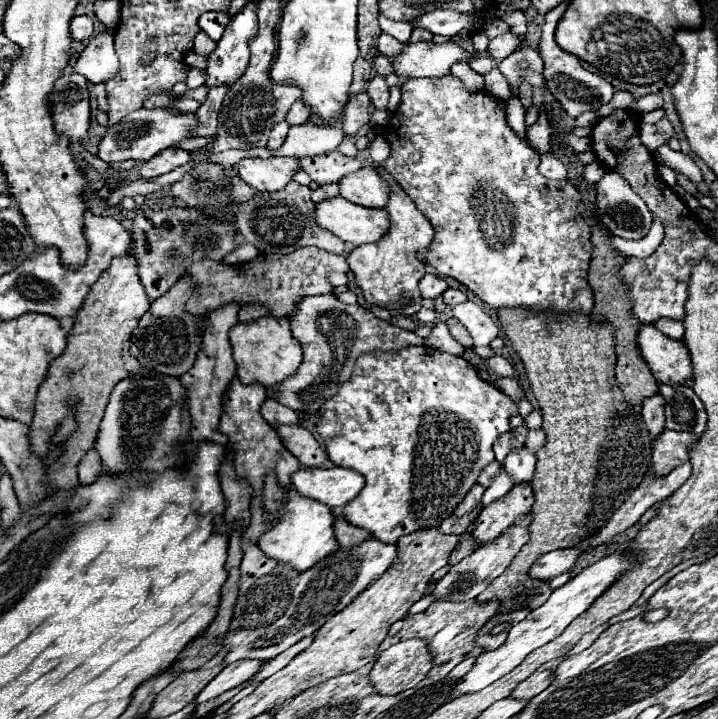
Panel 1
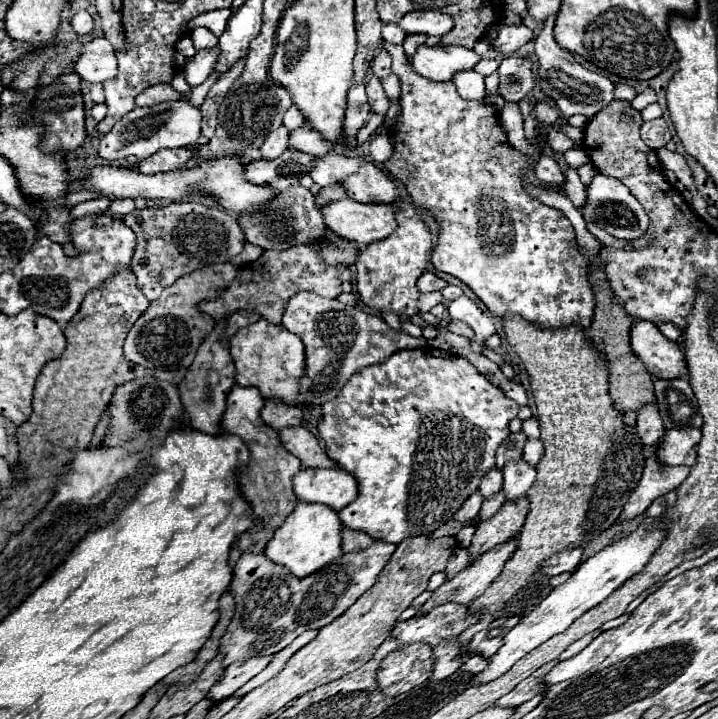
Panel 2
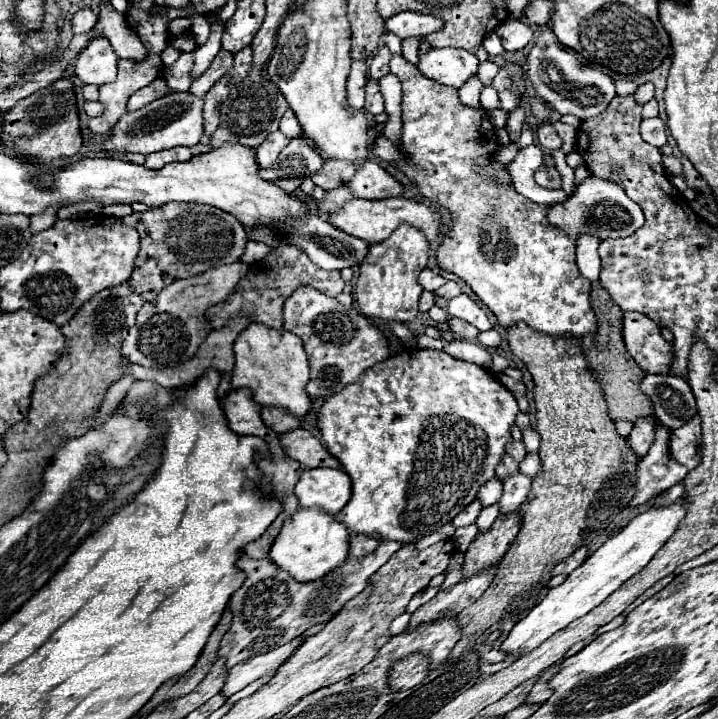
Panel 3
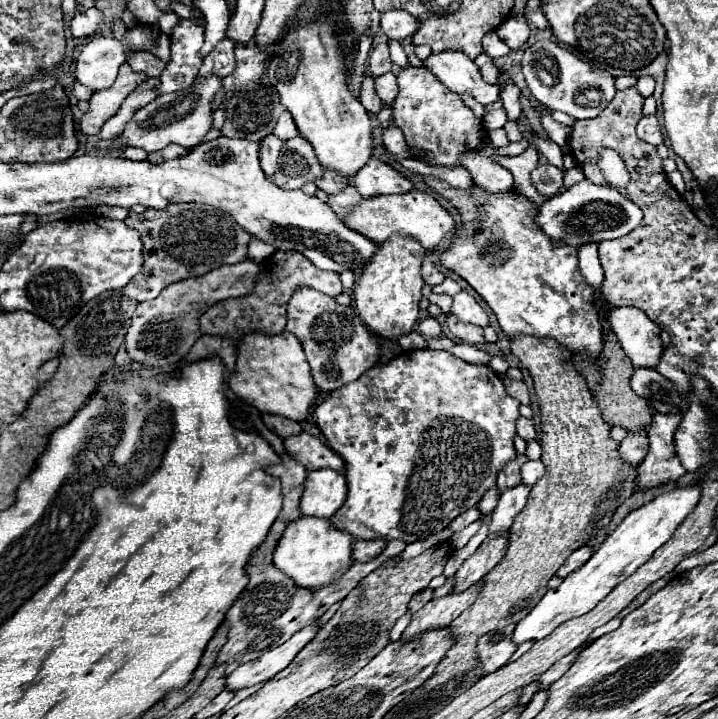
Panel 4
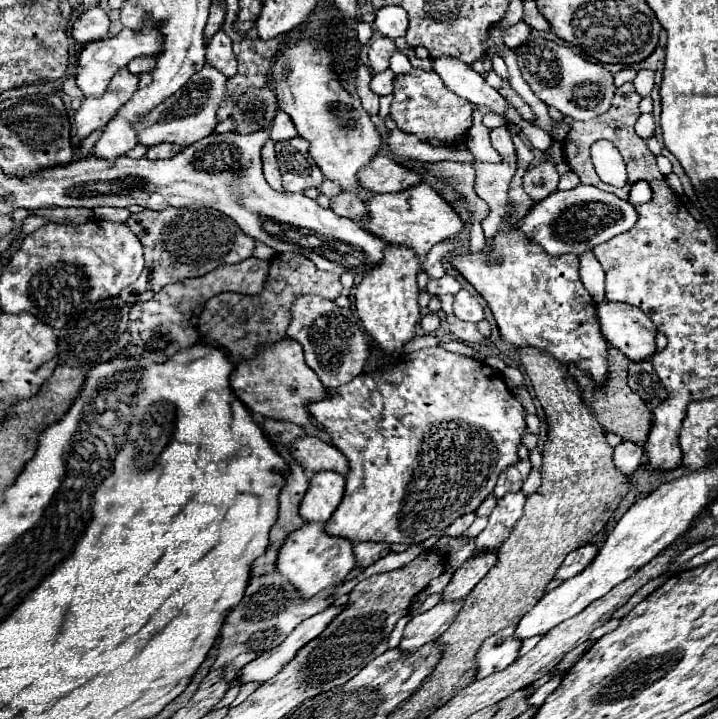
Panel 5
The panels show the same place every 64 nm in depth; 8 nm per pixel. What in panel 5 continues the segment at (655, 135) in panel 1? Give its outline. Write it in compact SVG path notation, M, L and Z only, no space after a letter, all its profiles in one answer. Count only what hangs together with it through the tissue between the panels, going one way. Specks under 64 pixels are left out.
M642 114L640 118L638 118L638 122L636 122L636 134L640 136L640 138L644 138L644 140L648 140L648 138L652 138L654 136L654 116L652 114Z

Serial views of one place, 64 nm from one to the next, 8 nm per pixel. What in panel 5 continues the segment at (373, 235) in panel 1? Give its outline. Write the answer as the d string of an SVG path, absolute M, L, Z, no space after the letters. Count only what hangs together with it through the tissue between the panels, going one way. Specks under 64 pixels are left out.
M416 184L408 190L394 192L394 194L372 194L366 200L366 208L368 208L368 218L360 220L360 226L364 226L364 230L376 234L376 238L384 238L386 242L394 242L394 244L404 244L418 252L420 270L417 283L421 291L426 291L429 278L422 268L426 254L434 244L454 238L462 230L460 216L428 184Z

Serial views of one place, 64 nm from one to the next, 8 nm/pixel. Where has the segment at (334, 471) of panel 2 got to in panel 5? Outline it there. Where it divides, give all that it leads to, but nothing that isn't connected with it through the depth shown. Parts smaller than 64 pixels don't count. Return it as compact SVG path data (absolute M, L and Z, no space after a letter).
M320 472L310 478L310 486L300 502L300 516L306 522L328 522L344 496L344 476Z

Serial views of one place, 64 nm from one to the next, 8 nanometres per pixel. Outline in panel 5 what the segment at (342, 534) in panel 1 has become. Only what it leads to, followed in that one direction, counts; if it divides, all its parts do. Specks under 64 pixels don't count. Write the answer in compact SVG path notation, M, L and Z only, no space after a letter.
M362 542L362 544L356 544L354 546L356 562L362 568L372 566L376 560L384 558L388 552L390 552L390 546L384 546L384 544L378 544L378 542L376 544L374 542Z

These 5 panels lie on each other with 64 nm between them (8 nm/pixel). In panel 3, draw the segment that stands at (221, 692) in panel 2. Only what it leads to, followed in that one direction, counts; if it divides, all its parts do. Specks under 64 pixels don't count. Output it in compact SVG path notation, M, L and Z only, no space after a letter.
M296 638L296 640L292 640L292 642L284 644L284 646L280 646L280 648L272 650L272 652L268 652L268 654L254 656L252 660L246 660L246 662L240 662L240 664L232 666L230 672L228 672L228 678L226 678L226 682L224 682L224 688L222 688L222 696L228 698L228 696L232 696L234 692L238 692L238 690L242 690L244 686L248 686L250 682L258 680L262 674L280 668L280 666L292 656L292 652L294 652L300 644L302 644L302 640Z

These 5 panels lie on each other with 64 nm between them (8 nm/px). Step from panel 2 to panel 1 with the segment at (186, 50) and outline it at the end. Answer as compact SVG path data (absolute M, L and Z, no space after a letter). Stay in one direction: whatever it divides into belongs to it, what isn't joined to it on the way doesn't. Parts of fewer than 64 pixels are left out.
M193 50L186 53L185 62L189 66L195 67L201 71L205 71L207 67L207 58L206 57L204 58L203 56L198 55Z

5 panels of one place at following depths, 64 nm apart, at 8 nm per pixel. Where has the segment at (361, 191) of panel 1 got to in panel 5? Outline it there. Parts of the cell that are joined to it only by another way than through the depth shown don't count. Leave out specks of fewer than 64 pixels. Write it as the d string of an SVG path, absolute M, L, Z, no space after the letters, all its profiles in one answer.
M380 154L372 158L372 162L364 170L360 170L360 186L376 194L406 190L408 186L416 186L416 182L420 182L420 176L416 172L402 168L388 156Z

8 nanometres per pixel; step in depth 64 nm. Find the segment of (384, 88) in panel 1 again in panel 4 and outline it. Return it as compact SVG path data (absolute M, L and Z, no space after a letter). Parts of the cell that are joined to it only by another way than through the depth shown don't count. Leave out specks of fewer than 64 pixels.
M364 76L364 80L362 80L360 102L362 102L362 106L364 106L370 114L378 114L378 112L382 110L382 100L378 98L378 94L376 94L376 90L374 90L374 78L372 78L372 76Z

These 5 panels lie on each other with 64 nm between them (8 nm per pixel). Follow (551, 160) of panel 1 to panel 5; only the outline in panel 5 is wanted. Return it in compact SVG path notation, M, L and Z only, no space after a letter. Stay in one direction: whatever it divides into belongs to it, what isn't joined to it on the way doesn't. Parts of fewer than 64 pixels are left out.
M542 162L538 166L530 166L524 174L524 190L534 202L544 200L548 194L558 190L560 174L552 162Z

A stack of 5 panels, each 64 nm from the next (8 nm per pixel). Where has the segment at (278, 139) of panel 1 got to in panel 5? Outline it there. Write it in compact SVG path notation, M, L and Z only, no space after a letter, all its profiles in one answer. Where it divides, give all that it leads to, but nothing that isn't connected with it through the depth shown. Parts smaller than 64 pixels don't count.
M270 138L264 148L262 148L262 166L264 166L264 176L266 176L266 182L278 190L278 192L284 192L282 188L282 178L280 178L280 170L278 170L278 160L276 160L276 152L274 152L274 140Z

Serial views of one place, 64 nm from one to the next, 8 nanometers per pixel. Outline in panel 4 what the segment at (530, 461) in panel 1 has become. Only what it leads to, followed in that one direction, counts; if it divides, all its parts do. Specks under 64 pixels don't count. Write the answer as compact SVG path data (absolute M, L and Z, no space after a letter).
M522 482L518 486L514 486L514 488L504 490L500 500L498 500L498 506L496 506L494 514L492 514L490 532L508 530L512 526L516 514L520 514L520 510L524 508L528 494L530 494L530 486L526 486Z

